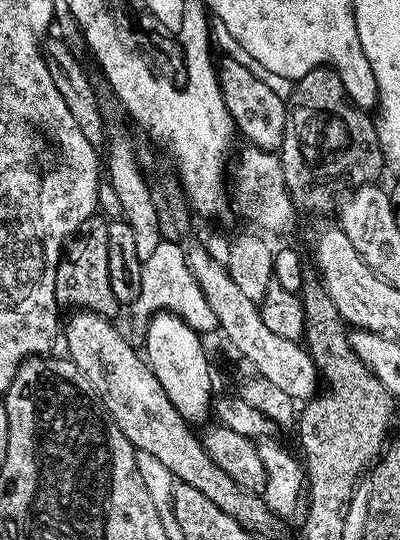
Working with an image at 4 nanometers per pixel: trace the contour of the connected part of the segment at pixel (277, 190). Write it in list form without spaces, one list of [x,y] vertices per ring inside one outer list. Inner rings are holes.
[[[245,147],[242,151],[241,162],[238,163],[237,170],[234,173],[232,170],[231,173],[231,201],[232,204],[233,201],[237,204],[237,209],[243,216],[250,217],[258,225],[258,230],[270,229],[273,233],[289,233],[299,216],[297,206],[285,190],[280,156],[262,149]]]

